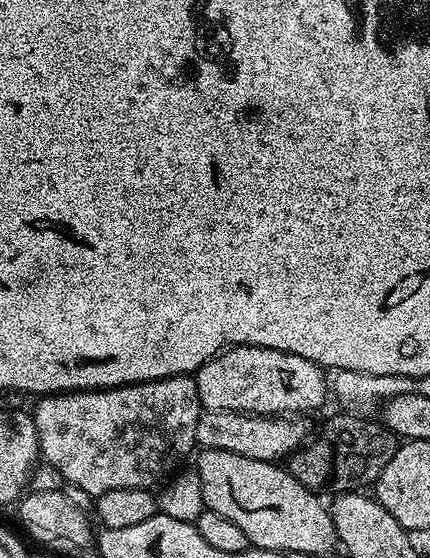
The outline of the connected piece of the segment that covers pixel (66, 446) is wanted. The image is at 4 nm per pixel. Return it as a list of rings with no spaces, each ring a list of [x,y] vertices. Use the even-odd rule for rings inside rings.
[[[190,375],[141,381],[135,385],[120,385],[116,389],[48,393],[39,396],[37,401],[32,416],[38,432],[41,460],[47,461],[63,477],[66,485],[80,487],[80,491],[92,499],[104,495],[104,491],[120,491],[120,487],[150,489],[169,478],[181,466],[178,464],[190,452],[195,452],[196,423],[203,411],[198,382]]]

